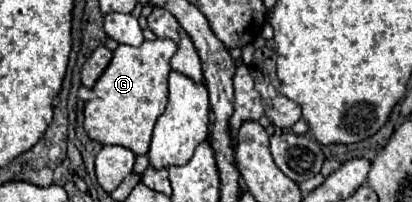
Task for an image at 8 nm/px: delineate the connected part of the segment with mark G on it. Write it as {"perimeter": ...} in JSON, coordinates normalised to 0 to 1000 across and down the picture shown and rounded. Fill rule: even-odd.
{"perimeter":[[[371,198],[342,228],[289,218],[255,356],[235,386],[231,485],[206,505],[201,634],[221,693],[240,713],[289,713],[328,762],[357,762],[367,653],[405,525],[405,376],[415,356],[410,297],[425,267],[420,198]]]}

